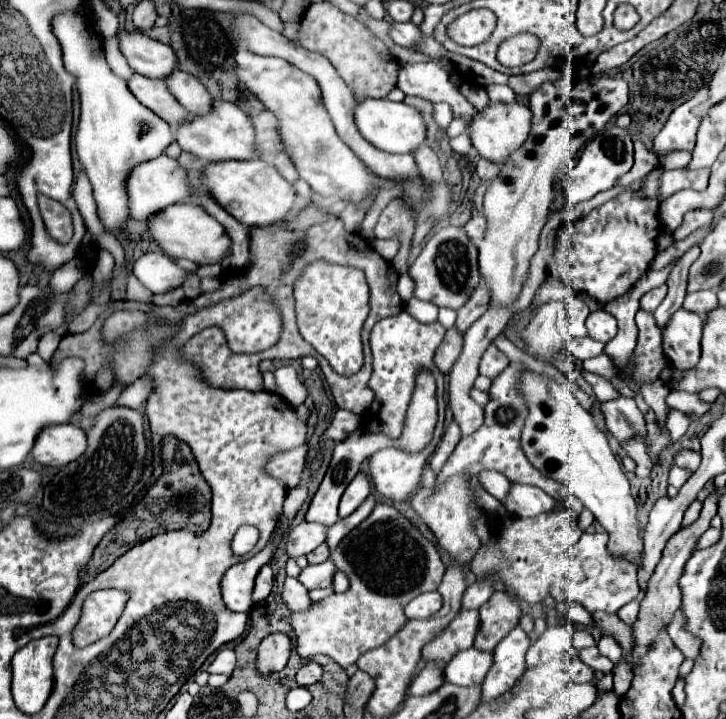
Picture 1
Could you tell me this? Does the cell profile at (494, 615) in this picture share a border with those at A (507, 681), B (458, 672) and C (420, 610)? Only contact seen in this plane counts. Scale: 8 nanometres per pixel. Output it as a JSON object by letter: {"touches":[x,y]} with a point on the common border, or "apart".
{"A":{"touches":[503,638]},"B":{"touches":[482,649]},"C":"apart"}

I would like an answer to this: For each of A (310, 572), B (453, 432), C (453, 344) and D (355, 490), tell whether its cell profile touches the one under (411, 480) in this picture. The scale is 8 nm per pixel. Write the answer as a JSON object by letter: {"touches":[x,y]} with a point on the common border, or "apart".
{"A":"apart","B":{"touches":[435,448]},"C":{"touches":[441,371]},"D":{"touches":[370,482]}}

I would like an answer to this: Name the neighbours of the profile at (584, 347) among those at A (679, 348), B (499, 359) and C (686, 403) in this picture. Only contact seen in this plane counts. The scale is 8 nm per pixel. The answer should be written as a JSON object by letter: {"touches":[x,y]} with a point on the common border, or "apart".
{"A":"apart","B":"apart","C":"apart"}

